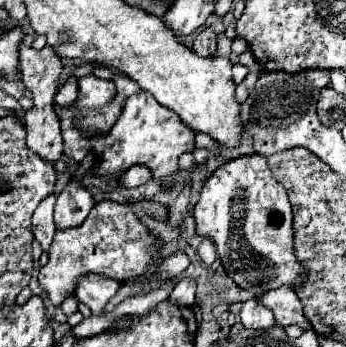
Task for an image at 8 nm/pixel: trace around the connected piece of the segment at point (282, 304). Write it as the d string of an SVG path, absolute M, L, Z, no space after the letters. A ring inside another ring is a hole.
M278 287L274 291L268 291L260 297L260 303L264 303L276 319L276 325L288 327L288 325L298 325L302 329L312 329L310 321L304 315L302 301L290 287Z

